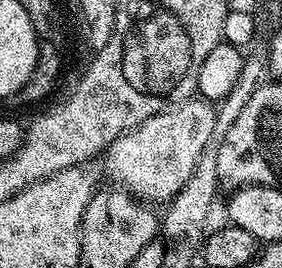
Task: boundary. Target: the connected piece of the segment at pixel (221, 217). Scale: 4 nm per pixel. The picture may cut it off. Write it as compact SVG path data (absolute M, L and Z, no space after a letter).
M262 56L247 57L244 60L241 71L237 75L237 83L233 83L233 90L221 101L216 108L215 119L212 128L212 134L205 139L205 146L202 147L201 155L198 156L196 167L193 169L189 180L177 193L171 202L166 206L166 213L161 219L161 231L177 241L200 240L209 234L223 230L227 224L228 209L226 202L220 198L216 199L215 191L219 189L217 173L218 148L230 127L233 127L234 119L241 115L242 108L252 98L253 91L259 88L265 77L265 61Z

